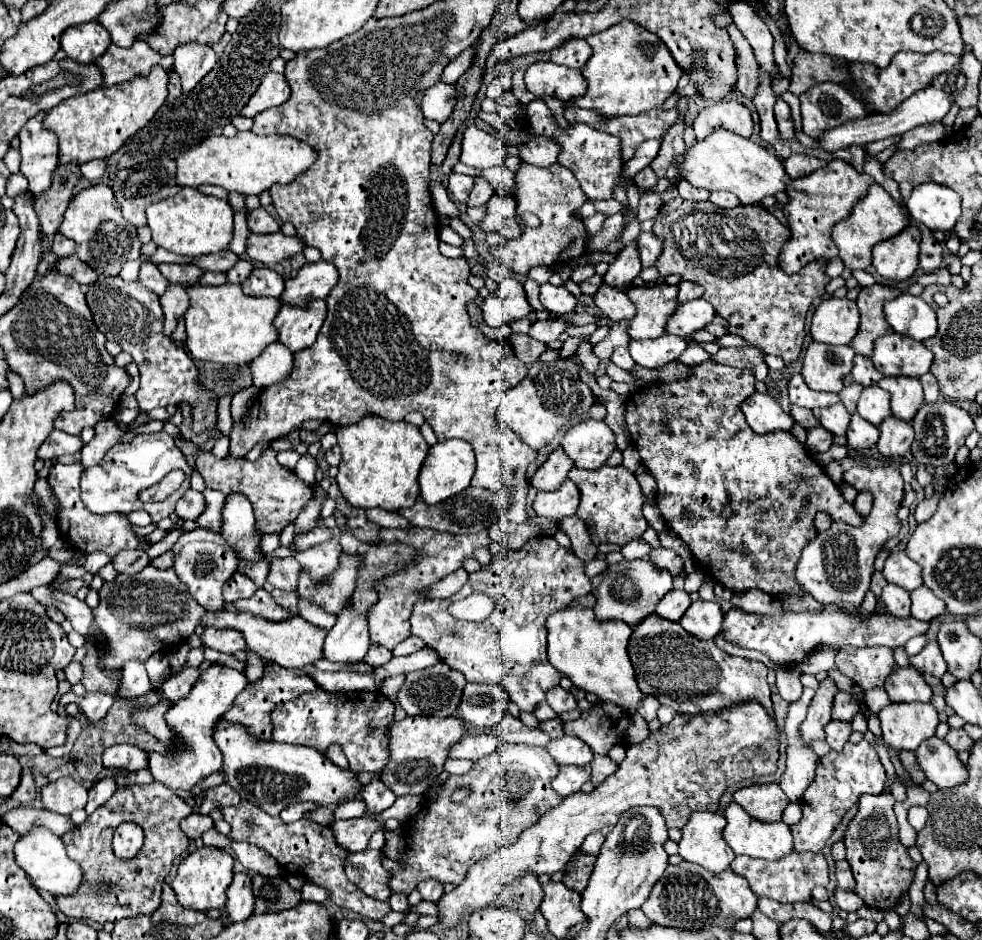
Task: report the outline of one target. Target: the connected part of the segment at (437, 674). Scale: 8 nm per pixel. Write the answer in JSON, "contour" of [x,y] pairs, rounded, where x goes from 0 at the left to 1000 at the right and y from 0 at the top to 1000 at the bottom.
{"contour":[[[448,702],[446,706],[442,706],[438,711],[418,715],[413,719],[409,732],[407,732],[405,745],[407,745],[407,751],[413,755],[415,762],[448,762],[448,764],[454,764],[454,762],[464,760],[473,730],[475,730],[475,721],[468,715],[460,713],[454,704]]]}

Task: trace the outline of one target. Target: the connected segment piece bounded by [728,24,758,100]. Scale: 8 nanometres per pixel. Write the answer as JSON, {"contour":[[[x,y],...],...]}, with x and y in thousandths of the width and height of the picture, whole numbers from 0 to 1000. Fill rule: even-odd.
{"contour":[[[741,28],[741,36],[743,43],[749,51],[749,74],[752,74],[752,87],[749,94],[762,104],[766,106],[770,91],[772,91],[772,66],[768,62],[768,55],[762,47],[762,43],[758,40],[758,36],[752,32],[752,28]]]}

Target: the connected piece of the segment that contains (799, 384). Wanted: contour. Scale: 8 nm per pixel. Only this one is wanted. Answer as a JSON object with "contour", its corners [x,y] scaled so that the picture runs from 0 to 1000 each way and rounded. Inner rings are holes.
{"contour":[[[815,398],[807,400],[807,404],[802,406],[802,423],[809,432],[817,432],[817,434],[841,434],[847,430],[855,428],[853,419],[839,419],[839,417],[831,417],[827,413],[823,413],[823,409],[819,406],[819,402]]]}

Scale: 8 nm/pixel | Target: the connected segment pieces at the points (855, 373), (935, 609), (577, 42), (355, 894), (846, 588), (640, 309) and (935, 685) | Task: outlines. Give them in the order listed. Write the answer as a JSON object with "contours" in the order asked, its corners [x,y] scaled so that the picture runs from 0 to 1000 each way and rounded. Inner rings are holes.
{"contours":[[[[872,379],[870,381],[870,391],[868,391],[868,406],[874,406],[878,411],[888,411],[898,402],[898,398],[890,391],[886,381]]],[[[943,623],[929,628],[927,636],[929,636],[929,655],[935,660],[945,662],[945,660],[963,651],[961,640],[955,634],[951,634],[949,628],[945,628]]],[[[578,40],[578,45],[574,45],[574,49],[568,49],[568,53],[562,53],[560,64],[566,68],[572,68],[572,70],[591,74],[597,68],[597,64],[601,62],[601,57],[603,57],[603,53],[597,47],[597,43]]],[[[248,851],[244,853],[244,857],[226,860],[226,866],[228,866],[228,872],[236,879],[234,894],[259,898],[259,900],[267,902],[271,909],[275,909],[287,921],[287,926],[308,932],[308,934],[314,934],[314,936],[330,943],[332,947],[336,947],[336,955],[340,957],[340,962],[346,964],[348,968],[354,966],[354,968],[360,968],[379,979],[389,979],[389,974],[397,970],[395,960],[385,960],[385,957],[373,953],[365,943],[360,943],[352,934],[350,915],[354,911],[354,904],[344,900],[344,896],[340,894],[338,883],[334,879],[330,881],[316,872],[301,872],[297,877],[289,877],[283,868],[269,866],[269,862],[265,862],[263,857],[257,857],[257,853],[248,853]]],[[[866,498],[859,502],[859,513],[872,521],[884,521],[890,526],[890,538],[878,560],[870,562],[859,555],[847,555],[847,562],[835,566],[827,572],[811,600],[811,617],[819,623],[835,643],[851,643],[864,651],[874,651],[880,638],[880,632],[886,626],[888,600],[898,579],[914,570],[916,553],[914,540],[921,532],[921,511],[914,498]]],[[[672,300],[664,306],[658,304],[644,304],[640,317],[648,326],[648,338],[642,343],[642,360],[644,362],[658,362],[668,360],[678,353],[678,340],[690,326],[690,304],[682,304]]],[[[941,719],[943,721],[943,726],[945,726],[945,730],[949,730],[949,751],[955,755],[955,757],[959,757],[961,755],[961,751],[963,751],[963,747],[961,747],[961,736],[963,736],[963,732],[959,730],[959,726],[957,726],[957,721],[953,721],[953,719]]]]}

